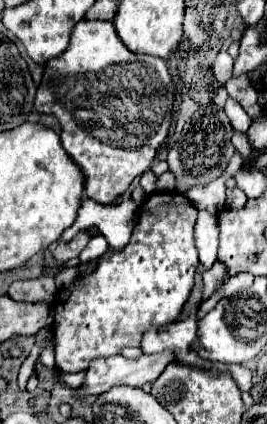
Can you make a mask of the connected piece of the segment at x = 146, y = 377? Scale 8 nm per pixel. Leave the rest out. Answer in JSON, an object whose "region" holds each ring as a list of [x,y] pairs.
{"region":[[[164,351],[160,355],[142,355],[136,361],[124,359],[122,355],[94,359],[88,367],[84,385],[76,391],[76,397],[100,395],[114,385],[142,387],[146,381],[156,381],[168,363],[172,363],[170,351]]]}

